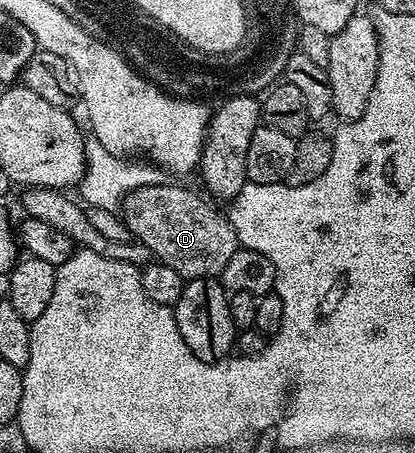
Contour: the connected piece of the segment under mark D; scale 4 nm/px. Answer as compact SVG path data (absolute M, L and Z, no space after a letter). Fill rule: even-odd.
M163 181L131 191L124 200L124 218L131 236L149 247L157 262L168 265L168 269L176 269L183 281L221 276L224 265L228 265L232 253L240 246L233 222L226 220L213 207L213 202L199 195Z

